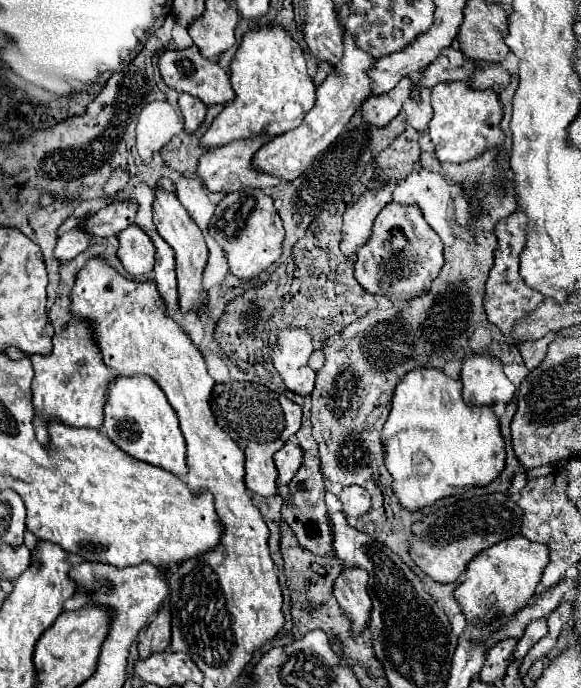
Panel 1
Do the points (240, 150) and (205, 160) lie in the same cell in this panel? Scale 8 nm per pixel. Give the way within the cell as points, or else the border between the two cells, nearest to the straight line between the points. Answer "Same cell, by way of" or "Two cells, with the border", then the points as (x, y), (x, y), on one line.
Same cell, by way of (221, 154)

